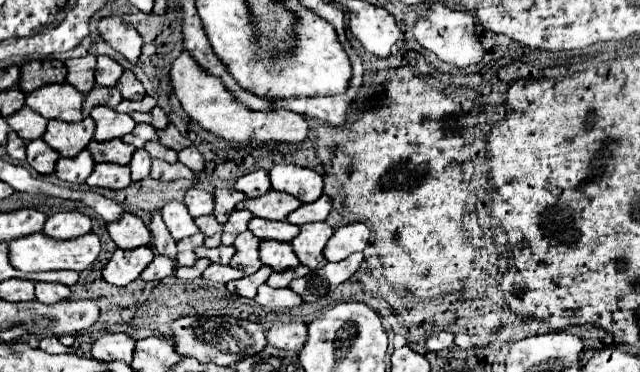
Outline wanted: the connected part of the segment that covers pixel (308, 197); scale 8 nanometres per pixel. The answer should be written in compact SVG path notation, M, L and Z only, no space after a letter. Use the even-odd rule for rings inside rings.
M275 165L269 171L271 189L285 191L297 197L301 203L311 203L323 193L323 179L313 169L299 165Z

